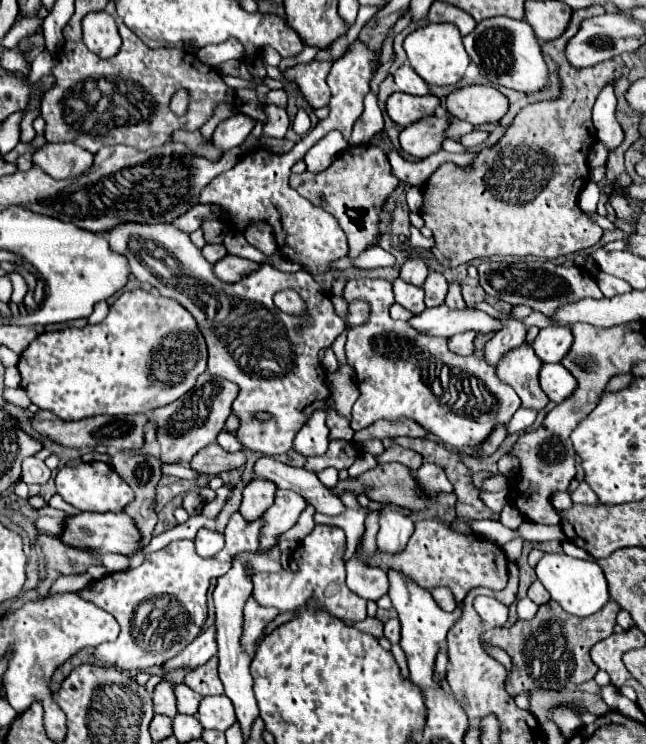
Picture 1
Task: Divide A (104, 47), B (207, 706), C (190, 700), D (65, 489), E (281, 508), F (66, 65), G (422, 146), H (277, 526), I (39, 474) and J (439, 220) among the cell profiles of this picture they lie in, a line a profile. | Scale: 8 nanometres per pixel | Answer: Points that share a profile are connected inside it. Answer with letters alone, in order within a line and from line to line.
A
B
C
D
E H
F
G
I
J

